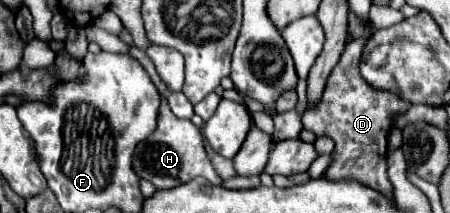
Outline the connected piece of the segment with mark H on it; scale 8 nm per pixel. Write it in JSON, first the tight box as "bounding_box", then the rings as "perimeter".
{"bounding_box":[132,97,222,189],"perimeter":[[[162,97],[156,131],[148,139],[144,139],[136,145],[132,167],[140,179],[150,181],[156,189],[172,189],[172,187],[178,187],[178,185],[192,181],[194,177],[204,177],[212,185],[222,185],[222,179],[216,175],[212,161],[204,149],[202,131],[192,121],[178,119],[170,111],[166,97]]]}

